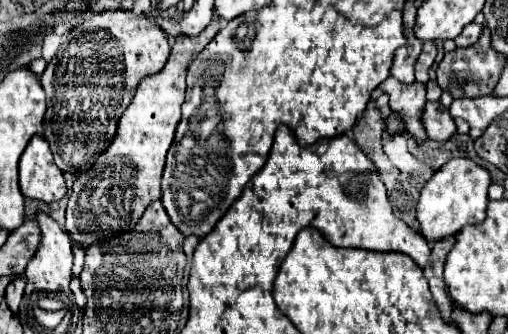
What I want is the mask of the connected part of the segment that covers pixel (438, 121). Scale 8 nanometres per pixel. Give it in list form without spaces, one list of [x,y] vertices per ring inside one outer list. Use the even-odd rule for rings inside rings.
[[[426,102],[424,108],[424,128],[432,140],[446,142],[456,134],[456,124],[450,112],[440,102]]]

